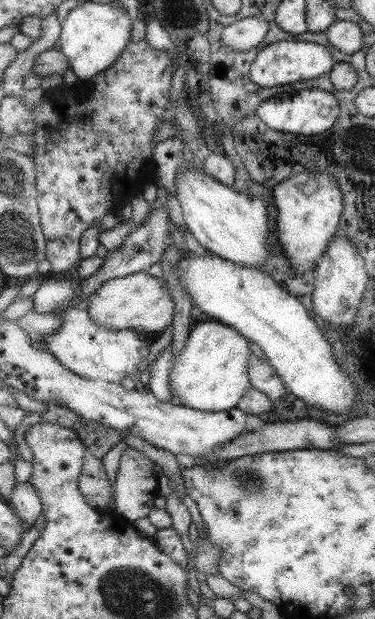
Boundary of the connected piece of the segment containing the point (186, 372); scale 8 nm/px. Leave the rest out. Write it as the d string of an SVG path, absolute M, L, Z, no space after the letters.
M218 322L198 323L192 325L185 347L175 355L171 361L168 373L168 389L171 400L178 400L182 406L206 412L220 412L235 408L238 401L246 395L251 388L247 374L247 359L250 356L249 344L240 336L237 330L223 326Z

